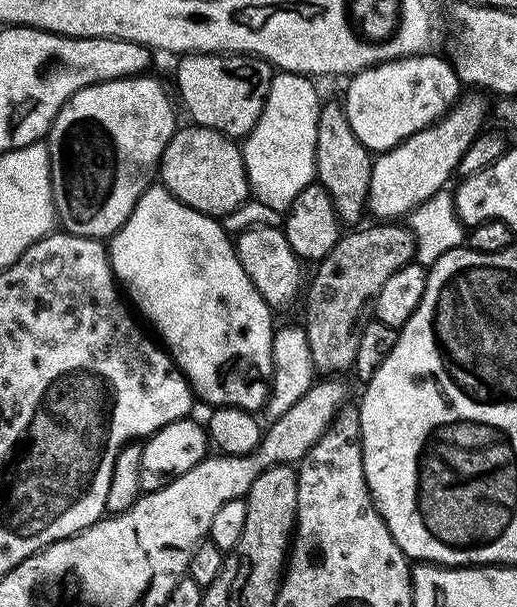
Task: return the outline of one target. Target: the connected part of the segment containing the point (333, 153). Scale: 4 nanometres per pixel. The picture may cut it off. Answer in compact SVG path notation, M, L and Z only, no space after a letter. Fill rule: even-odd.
M323 102L316 126L314 178L326 190L328 197L332 197L332 205L338 214L339 223L358 225L365 220L362 218L367 218L371 177L372 152L358 140L356 133L352 133L345 106L341 102Z

